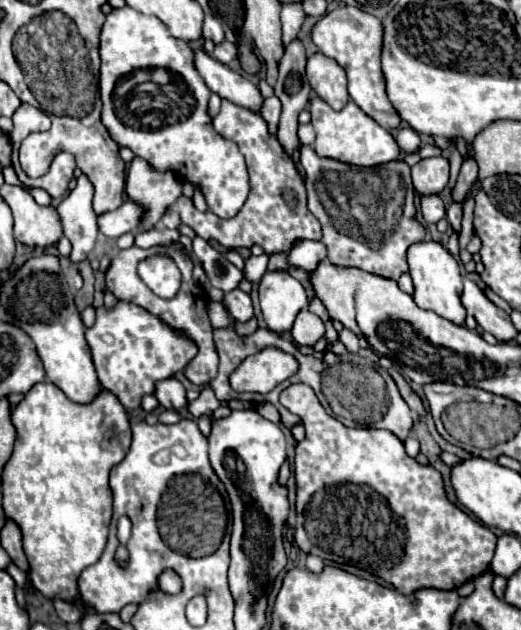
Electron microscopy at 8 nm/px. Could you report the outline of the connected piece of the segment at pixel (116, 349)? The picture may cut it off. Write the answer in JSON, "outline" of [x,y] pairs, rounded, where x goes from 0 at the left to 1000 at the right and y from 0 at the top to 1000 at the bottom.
{"outline":[[[225,479],[225,486],[213,492],[186,489],[186,511],[179,521],[163,524],[163,533],[167,533],[167,546],[175,552],[186,597],[190,597],[198,616],[217,622],[228,632],[228,638],[240,644],[244,654],[267,648],[271,632],[278,625],[294,625],[298,606],[305,606],[313,600],[328,600],[336,590],[351,587],[378,562],[378,546],[359,530],[340,527],[321,511],[313,511],[309,505],[301,505],[298,498],[282,495],[278,489],[271,489],[255,479]]]}

